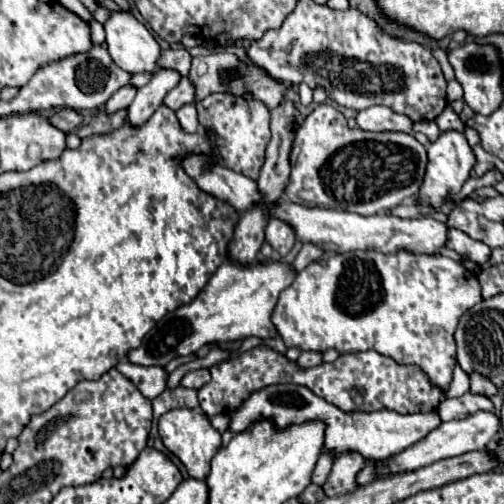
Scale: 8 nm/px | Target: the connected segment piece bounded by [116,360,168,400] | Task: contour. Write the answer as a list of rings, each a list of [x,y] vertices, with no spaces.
[[[122,360],[116,364],[116,370],[130,378],[136,384],[136,388],[150,400],[156,398],[168,382],[168,372],[164,366],[138,366],[128,360]]]

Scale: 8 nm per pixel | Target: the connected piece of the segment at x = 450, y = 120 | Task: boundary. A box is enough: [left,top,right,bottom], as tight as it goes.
[436,104,464,132]

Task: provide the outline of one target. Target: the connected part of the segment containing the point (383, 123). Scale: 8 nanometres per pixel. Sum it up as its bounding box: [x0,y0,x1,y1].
[356,106,412,132]

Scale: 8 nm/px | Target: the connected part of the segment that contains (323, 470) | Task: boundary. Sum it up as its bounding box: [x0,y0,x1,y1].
[312,454,332,486]

